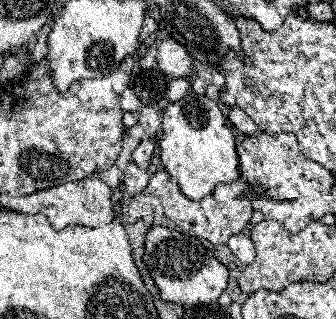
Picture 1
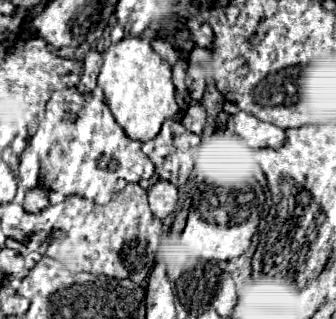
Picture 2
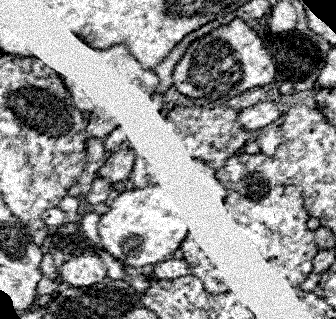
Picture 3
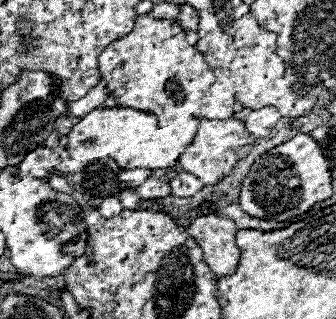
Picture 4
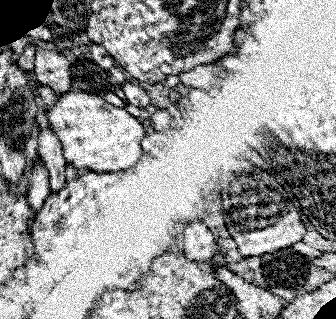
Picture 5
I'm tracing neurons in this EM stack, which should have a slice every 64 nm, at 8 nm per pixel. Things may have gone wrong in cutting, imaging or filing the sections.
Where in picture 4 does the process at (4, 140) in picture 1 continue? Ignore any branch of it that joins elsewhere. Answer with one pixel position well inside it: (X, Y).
(149, 291)

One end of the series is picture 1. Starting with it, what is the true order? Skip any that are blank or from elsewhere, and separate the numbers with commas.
1, 3, 4, 2, 5

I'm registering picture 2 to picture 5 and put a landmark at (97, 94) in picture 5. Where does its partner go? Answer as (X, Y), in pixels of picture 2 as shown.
(164, 49)

